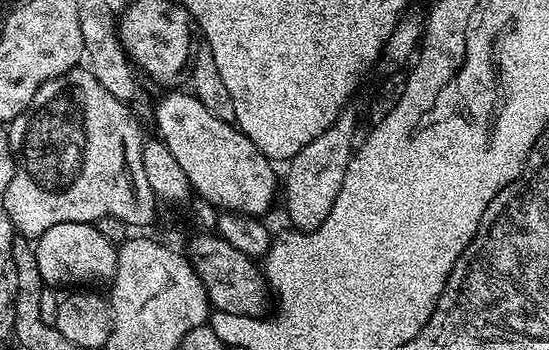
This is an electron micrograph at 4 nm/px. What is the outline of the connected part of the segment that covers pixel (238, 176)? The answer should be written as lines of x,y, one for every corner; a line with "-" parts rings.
173,91
157,103
156,134
171,149
172,156
179,161
180,168
187,175
192,190
201,194
206,204
225,211
238,211
241,215
264,216
264,211
273,203
273,194
279,191
279,175
273,172
274,164
233,123
219,121
215,113
203,109
203,105
192,93
185,95

